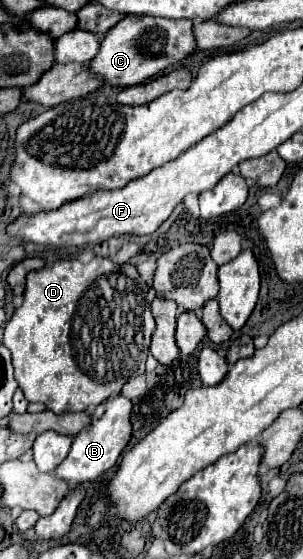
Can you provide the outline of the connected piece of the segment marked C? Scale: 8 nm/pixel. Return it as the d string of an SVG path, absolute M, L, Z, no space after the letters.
M125 16L119 24L115 24L101 40L101 50L91 62L91 72L105 78L111 86L135 86L141 84L153 76L159 76L167 68L179 64L187 56L195 52L195 40L193 40L193 20L153 20L153 16Z

